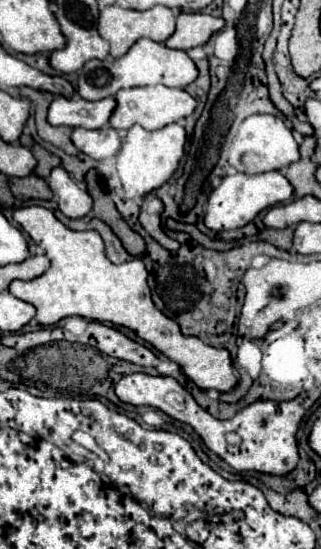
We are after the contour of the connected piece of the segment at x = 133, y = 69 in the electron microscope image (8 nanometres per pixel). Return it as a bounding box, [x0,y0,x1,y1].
[77,39,197,101]

